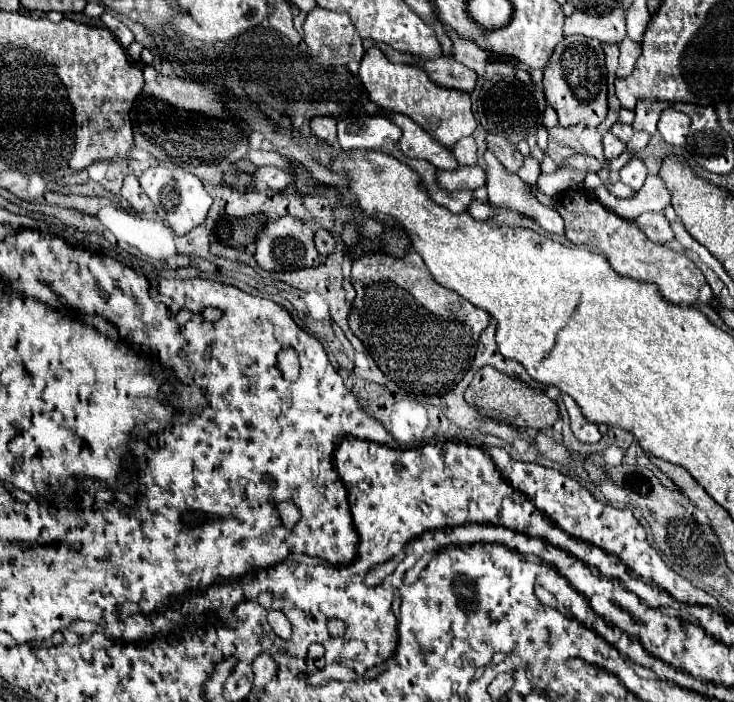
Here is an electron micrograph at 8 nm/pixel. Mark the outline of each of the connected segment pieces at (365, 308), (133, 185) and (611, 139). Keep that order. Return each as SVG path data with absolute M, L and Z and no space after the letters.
M408 251L396 259L390 255L364 255L352 261L352 285L356 297L348 317L352 333L362 341L366 351L372 355L386 379L412 395L444 395L452 391L466 371L472 367L476 343L480 333L490 325L490 315L484 309L474 307L458 293L438 285L416 251Z
M128 175L124 179L124 185L120 189L120 197L138 213L144 213L146 205L150 203L150 199L144 195L144 191L140 189L140 183L138 183L138 177L134 175Z
M610 131L604 133L604 137L602 137L602 145L604 145L604 155L606 155L608 159L618 157L618 155L626 149L626 145L624 145L620 139L616 139Z

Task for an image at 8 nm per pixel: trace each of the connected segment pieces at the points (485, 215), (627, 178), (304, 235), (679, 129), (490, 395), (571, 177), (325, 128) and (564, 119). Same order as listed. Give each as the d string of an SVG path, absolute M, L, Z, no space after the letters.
M472 199L472 205L468 205L468 211L466 213L470 213L474 219L478 219L478 221L488 221L488 219L492 219L492 209L488 207L488 205L484 205L484 203L480 203L478 199Z
M630 159L622 169L620 169L620 181L630 185L634 191L638 191L642 187L646 179L646 167L640 159Z
M286 215L276 221L266 223L266 227L256 235L254 257L258 265L266 271L296 271L302 267L314 267L320 263L320 255L314 247L314 231L308 229L300 219Z
M664 109L658 121L658 133L662 135L662 139L670 145L682 147L688 135L688 127L690 127L690 119L688 115L676 111L676 109Z
M482 367L472 383L466 389L466 401L476 407L482 415L498 419L514 427L532 427L532 429L550 429L558 419L558 407L546 393L536 393L532 387L522 383L516 377L508 377L494 367Z
M562 167L562 169L558 169L554 173L548 173L548 175L540 173L540 177L536 181L538 189L542 193L550 195L550 197L556 197L564 189L568 189L570 183L576 183L576 185L584 183L584 173L578 171L578 169L574 169L574 167Z
M314 117L310 121L310 129L318 139L322 139L330 145L338 143L338 139L336 139L336 119L334 117Z
M564 37L556 51L552 51L548 69L544 67L542 89L546 103L558 113L560 127L572 127L584 123L586 127L598 127L608 113L606 99L606 63L604 51L598 39Z

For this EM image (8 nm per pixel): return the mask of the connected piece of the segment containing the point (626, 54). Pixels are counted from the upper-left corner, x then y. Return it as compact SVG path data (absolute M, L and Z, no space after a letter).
M624 39L620 43L620 65L616 71L616 77L628 77L636 65L636 59L640 57L640 43L632 39Z

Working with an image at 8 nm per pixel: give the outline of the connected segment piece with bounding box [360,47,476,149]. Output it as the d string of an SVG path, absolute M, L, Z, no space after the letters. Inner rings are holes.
M378 47L366 51L360 61L360 79L372 103L380 109L396 111L408 115L414 123L418 123L432 139L442 143L444 147L452 149L454 143L462 137L468 137L476 129L476 119L470 109L470 95L454 89L436 87L426 75L422 67L412 65L394 65L390 63Z

